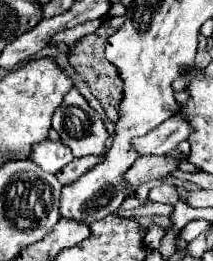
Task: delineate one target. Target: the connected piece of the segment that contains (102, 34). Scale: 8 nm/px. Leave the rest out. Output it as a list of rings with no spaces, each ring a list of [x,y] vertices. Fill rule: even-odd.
[[[123,16],[121,18],[105,18],[103,24],[93,32],[93,34],[87,34],[83,36],[81,40],[75,42],[75,48],[69,52],[69,62],[71,66],[83,76],[83,80],[89,84],[93,96],[101,102],[103,110],[107,112],[107,116],[117,122],[119,120],[119,104],[123,100],[123,82],[121,82],[121,76],[117,72],[117,68],[105,58],[105,44],[107,44],[107,38],[111,34],[115,34],[115,30],[119,30],[123,26]]]

